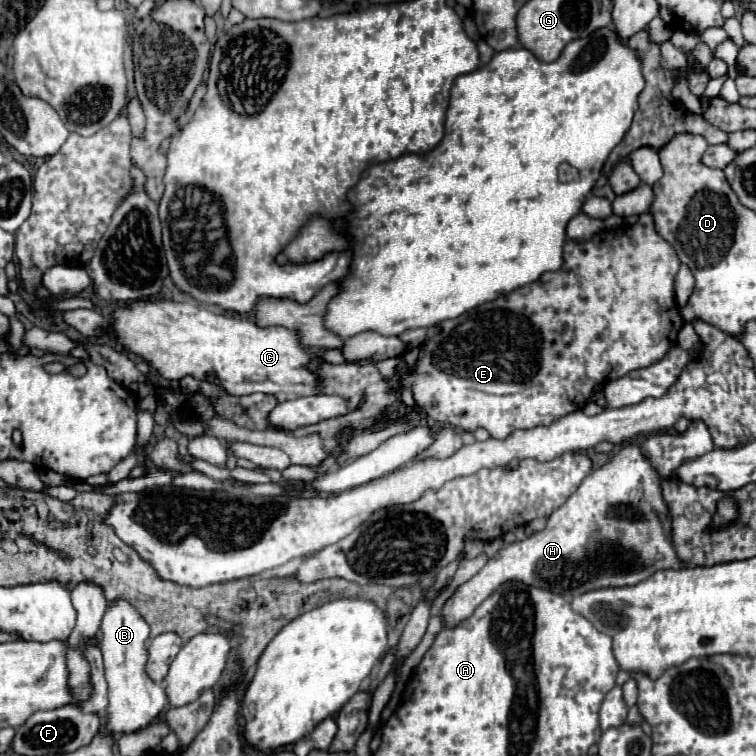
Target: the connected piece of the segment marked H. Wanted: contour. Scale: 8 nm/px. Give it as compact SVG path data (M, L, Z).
M626 444L604 466L596 468L588 478L584 478L578 490L556 512L552 512L542 532L536 532L522 542L514 542L500 548L474 578L462 584L442 608L444 624L456 626L462 620L466 620L476 610L476 606L482 600L486 600L506 580L518 580L530 586L550 590L560 596L578 596L596 588L632 586L650 578L658 570L686 566L676 556L674 544L670 540L672 518L668 516L668 506L664 504L660 482L662 482L662 476L656 472L648 456L642 452L642 446Z

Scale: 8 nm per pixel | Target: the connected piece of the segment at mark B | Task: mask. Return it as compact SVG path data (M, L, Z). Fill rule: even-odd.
M112 600L108 602L106 614L102 618L102 640L98 642L102 656L104 656L104 672L108 682L108 698L110 704L106 708L106 714L102 716L104 730L112 734L126 734L126 732L138 732L146 728L150 722L154 722L164 706L168 704L166 692L162 686L158 686L154 680L148 680L148 674L144 672L148 662L148 638L150 638L150 626L128 604L128 600Z

